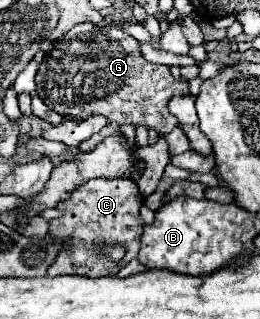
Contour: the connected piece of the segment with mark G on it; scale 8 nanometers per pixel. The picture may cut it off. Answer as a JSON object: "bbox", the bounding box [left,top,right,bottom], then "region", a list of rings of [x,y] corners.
{"bbox":[36,23,188,153],"region":[[[92,23],[76,25],[62,39],[44,43],[44,59],[36,73],[36,87],[38,97],[66,119],[82,121],[92,115],[110,119],[108,127],[78,145],[82,153],[92,151],[104,137],[122,135],[120,125],[124,123],[134,127],[144,125],[156,129],[160,135],[169,133],[179,123],[169,113],[168,101],[174,95],[188,95],[188,83],[174,79],[166,65],[146,61],[138,41],[122,27],[98,27]]]}

